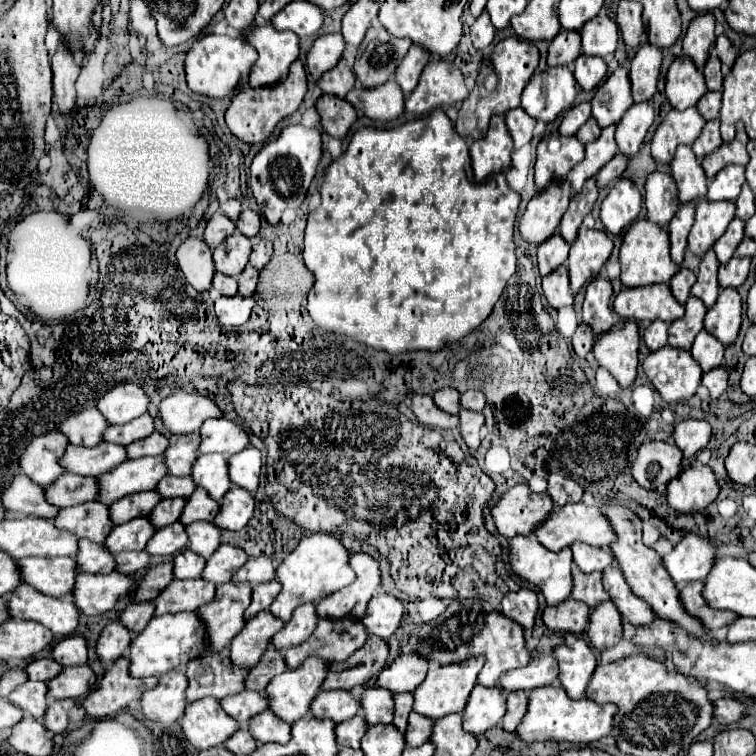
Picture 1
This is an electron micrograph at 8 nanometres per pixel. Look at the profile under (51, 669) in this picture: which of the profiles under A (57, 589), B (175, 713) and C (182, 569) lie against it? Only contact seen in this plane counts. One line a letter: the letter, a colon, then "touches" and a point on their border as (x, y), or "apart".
A: apart
B: apart
C: apart

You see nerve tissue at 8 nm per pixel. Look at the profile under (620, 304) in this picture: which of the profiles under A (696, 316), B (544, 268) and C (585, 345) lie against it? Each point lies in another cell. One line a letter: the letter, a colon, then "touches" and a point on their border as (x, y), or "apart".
A: touches (679, 318)
B: apart
C: apart

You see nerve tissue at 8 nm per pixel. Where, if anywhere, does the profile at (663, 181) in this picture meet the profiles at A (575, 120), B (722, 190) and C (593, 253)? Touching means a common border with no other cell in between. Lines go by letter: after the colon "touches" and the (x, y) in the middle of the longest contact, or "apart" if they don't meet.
A: apart
B: apart
C: apart

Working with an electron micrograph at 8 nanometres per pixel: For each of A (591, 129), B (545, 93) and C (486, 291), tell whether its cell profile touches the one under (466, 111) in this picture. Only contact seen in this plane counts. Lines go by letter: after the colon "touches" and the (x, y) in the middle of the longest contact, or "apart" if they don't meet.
A: apart
B: touches (525, 86)
C: touches (456, 131)

